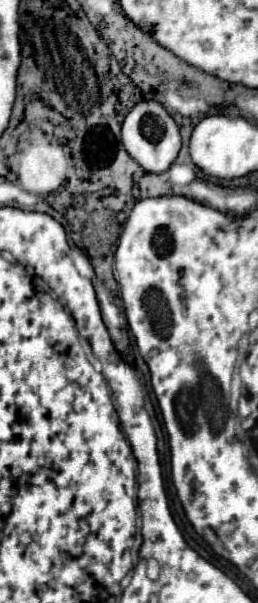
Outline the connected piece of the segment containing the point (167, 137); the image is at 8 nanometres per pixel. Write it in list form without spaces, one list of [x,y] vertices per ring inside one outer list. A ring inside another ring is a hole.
[[[142,100],[138,102],[124,118],[122,122],[122,144],[126,148],[126,152],[142,166],[146,168],[146,172],[164,172],[168,170],[168,166],[176,160],[182,140],[180,140],[180,132],[178,126],[174,122],[174,118],[166,112],[166,108],[156,102],[156,100]]]

